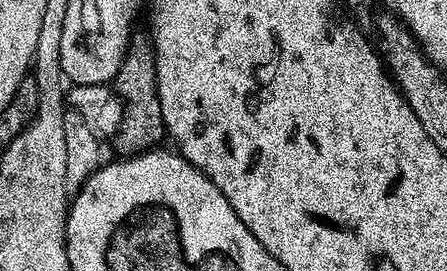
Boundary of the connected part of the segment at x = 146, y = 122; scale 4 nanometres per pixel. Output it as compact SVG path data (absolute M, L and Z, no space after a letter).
M133 33L128 40L128 50L124 53L122 64L114 79L114 89L122 100L122 124L114 139L116 154L131 156L142 154L145 150L155 150L165 141L166 127L162 116L160 89L156 87L156 49L152 47L147 33Z

